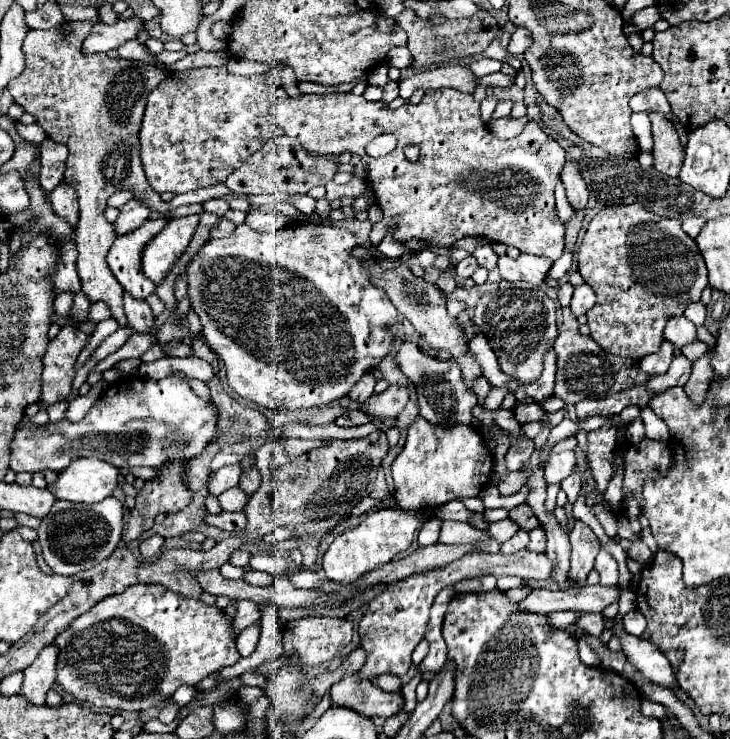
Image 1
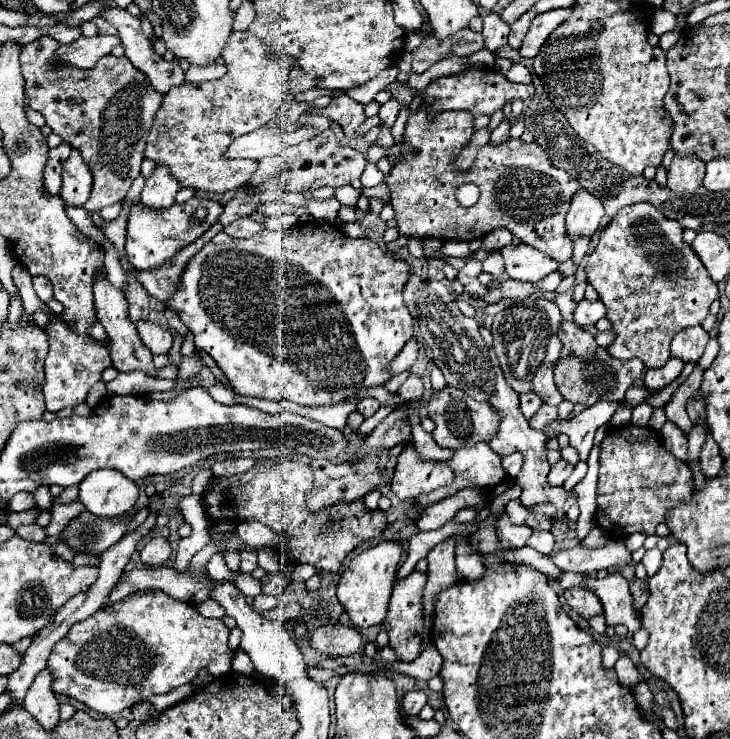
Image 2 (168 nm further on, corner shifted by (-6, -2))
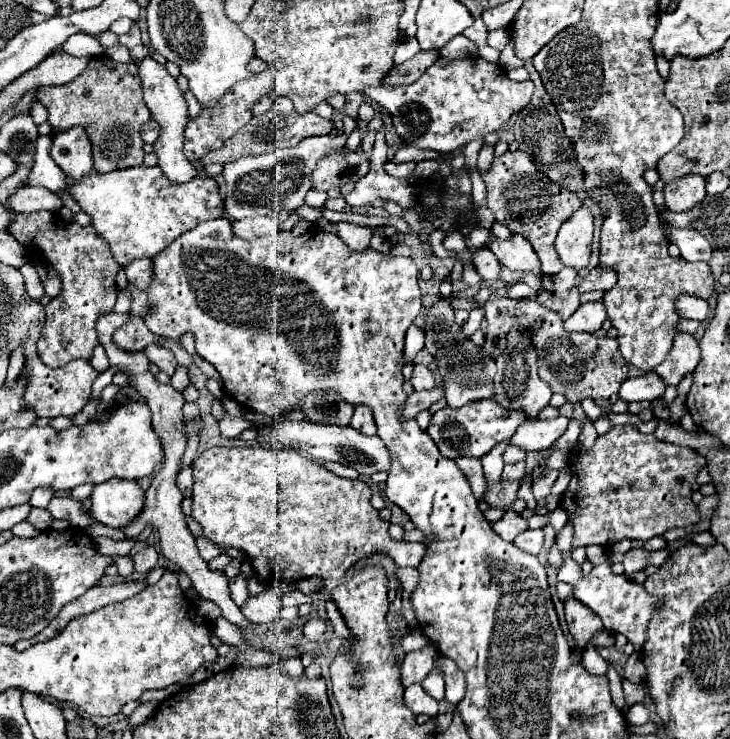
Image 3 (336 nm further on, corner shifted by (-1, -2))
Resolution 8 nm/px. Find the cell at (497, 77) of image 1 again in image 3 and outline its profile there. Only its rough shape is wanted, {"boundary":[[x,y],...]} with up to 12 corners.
{"boundary":[[481,56],[363,90],[415,148],[449,154],[533,96]]}

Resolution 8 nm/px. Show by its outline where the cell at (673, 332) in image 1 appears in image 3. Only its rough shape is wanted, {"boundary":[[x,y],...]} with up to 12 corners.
{"boundary":[[677,334],[671,354],[655,374],[677,386],[695,370],[699,344],[691,334]]}

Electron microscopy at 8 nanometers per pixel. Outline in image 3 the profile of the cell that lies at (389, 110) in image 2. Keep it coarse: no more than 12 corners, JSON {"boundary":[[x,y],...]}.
{"boundary":[[383,128],[371,152],[371,170],[345,196],[361,208],[391,200],[415,204],[413,186],[385,172],[387,144]]}

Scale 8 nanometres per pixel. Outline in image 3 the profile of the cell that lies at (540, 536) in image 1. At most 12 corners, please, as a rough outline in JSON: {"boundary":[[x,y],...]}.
{"boundary":[[525,530],[513,544],[529,554],[543,548],[543,530]]}

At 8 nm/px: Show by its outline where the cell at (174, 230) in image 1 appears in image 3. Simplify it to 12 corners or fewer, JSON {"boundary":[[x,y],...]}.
{"boundary":[[145,164],[67,192],[121,266],[223,216],[213,178]]}

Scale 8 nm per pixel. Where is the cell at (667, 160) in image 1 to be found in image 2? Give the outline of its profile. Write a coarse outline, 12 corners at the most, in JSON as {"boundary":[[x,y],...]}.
{"boundary":[[674,154],[668,188],[692,194],[702,186],[704,162]]}

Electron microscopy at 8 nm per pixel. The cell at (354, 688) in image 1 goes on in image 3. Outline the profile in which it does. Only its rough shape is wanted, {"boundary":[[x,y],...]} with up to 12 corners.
{"boundary":[[421,684],[405,690],[405,704],[413,714],[439,714],[439,702]]}

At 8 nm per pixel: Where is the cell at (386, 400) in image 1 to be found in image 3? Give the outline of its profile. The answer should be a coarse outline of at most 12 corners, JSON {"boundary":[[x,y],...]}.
{"boundary":[[415,366],[411,384],[415,390],[435,388],[429,366]]}

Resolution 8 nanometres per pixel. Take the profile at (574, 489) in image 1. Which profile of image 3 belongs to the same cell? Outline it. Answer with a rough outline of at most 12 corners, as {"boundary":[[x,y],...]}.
{"boundary":[[569,419],[525,420],[511,444],[525,452],[548,449]]}

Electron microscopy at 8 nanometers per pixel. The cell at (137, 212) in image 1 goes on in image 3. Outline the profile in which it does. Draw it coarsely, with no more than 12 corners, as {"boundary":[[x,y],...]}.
{"boundary":[[153,58],[139,62],[145,104],[161,126],[159,168],[171,182],[197,170],[183,156],[189,122],[175,78]]}

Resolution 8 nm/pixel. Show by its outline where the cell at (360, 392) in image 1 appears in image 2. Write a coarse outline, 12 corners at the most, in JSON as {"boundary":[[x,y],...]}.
{"boundary":[[362,398],[358,412],[364,418],[372,416],[380,404],[376,398]]}

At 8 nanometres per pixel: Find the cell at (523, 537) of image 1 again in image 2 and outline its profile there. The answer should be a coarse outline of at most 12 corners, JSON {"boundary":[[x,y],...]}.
{"boundary":[[508,516],[496,522],[498,538],[514,548],[526,546],[532,530],[514,526]]}

